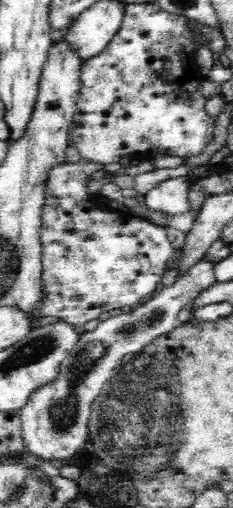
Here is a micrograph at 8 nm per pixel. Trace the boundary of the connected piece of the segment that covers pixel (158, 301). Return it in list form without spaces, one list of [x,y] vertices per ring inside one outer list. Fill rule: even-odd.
[[[200,258],[195,266],[179,277],[176,283],[163,287],[154,297],[148,297],[145,301],[132,309],[123,309],[117,316],[111,316],[101,321],[95,330],[80,334],[75,348],[61,361],[60,371],[53,382],[38,388],[27,401],[27,404],[19,411],[22,422],[22,437],[26,444],[26,450],[41,460],[65,460],[69,461],[75,452],[79,452],[88,440],[89,419],[92,413],[92,404],[96,396],[99,396],[103,385],[113,376],[114,371],[120,366],[125,356],[132,355],[143,350],[152,340],[162,334],[171,332],[179,325],[177,314],[181,309],[197,298],[202,290],[207,290],[216,281],[214,265]]]

